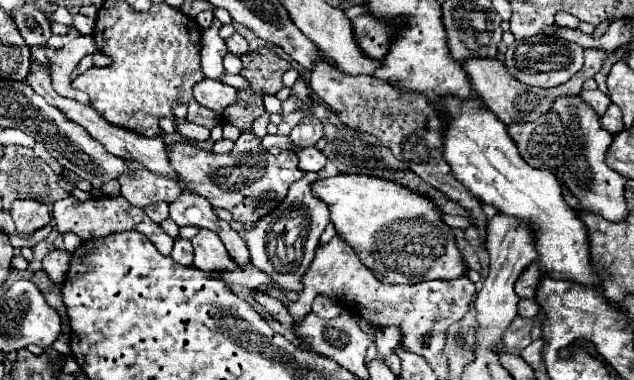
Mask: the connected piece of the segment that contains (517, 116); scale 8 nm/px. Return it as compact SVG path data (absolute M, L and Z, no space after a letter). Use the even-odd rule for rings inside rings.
M586 50L586 62L584 68L566 84L558 86L558 88L550 88L550 90L542 90L542 88L532 88L526 86L522 82L518 82L506 68L506 64L498 58L470 58L464 62L464 68L468 70L470 82L476 88L476 92L480 94L480 98L486 102L488 110L494 112L506 126L512 122L532 122L536 120L542 112L548 112L552 102L560 96L568 96L568 94L580 94L582 90L582 82L588 78L594 78L594 74L600 70L602 62L606 60L606 54L602 50Z

